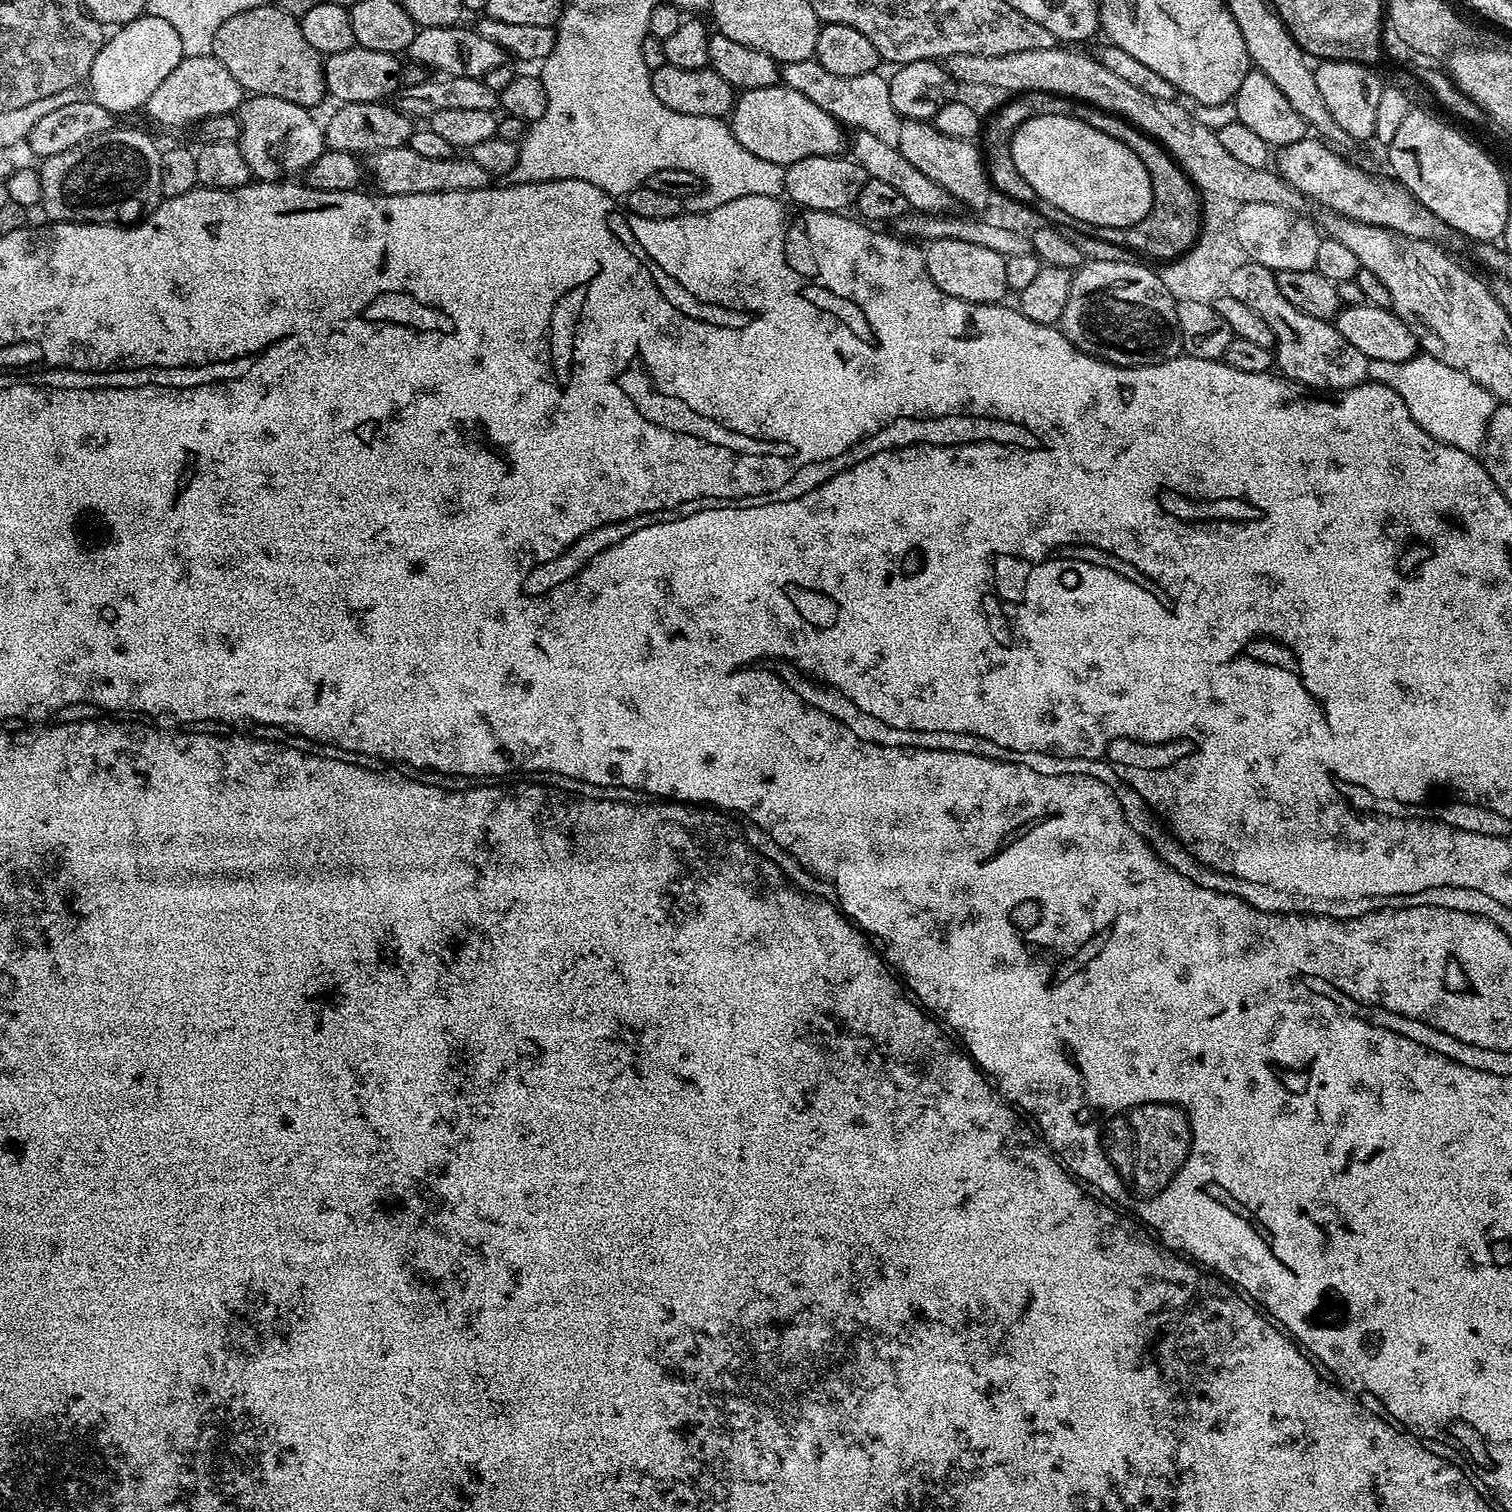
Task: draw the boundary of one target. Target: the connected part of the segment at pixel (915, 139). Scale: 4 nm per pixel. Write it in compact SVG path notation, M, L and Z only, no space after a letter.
M901 119L896 148L915 169L946 190L953 201L960 203L961 200L968 207L965 209L984 208L988 199L994 196L993 186L986 175L985 159L973 141L950 138L939 132L932 122Z

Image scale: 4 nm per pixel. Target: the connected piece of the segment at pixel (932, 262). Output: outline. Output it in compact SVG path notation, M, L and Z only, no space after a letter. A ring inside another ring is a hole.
M933 240L923 249L923 254L924 261L926 262L926 270L930 274L930 278L934 278L934 286L938 286L938 290L942 290L954 298L962 298L966 302L974 302L975 304L999 304L1005 299L1004 295L1009 295L1010 289L1006 282L1006 259L1002 254L986 250L985 247L976 246L971 242L958 242L957 240Z

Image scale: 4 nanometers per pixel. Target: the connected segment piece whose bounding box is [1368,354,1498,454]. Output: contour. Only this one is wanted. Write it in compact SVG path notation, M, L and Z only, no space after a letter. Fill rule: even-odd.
M1417 354L1406 362L1387 364L1370 360L1368 380L1390 386L1390 390L1394 390L1394 394L1406 402L1410 418L1414 418L1414 422L1418 422L1426 434L1463 452L1476 454L1483 449L1488 436L1488 423L1498 401L1485 388L1462 374L1462 370L1454 370L1454 366L1446 366L1446 362L1438 362L1438 358L1433 356Z

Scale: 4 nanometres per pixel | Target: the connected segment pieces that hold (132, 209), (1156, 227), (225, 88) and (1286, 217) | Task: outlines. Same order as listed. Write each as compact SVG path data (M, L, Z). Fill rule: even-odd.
M113 126L108 132L98 134L70 150L62 150L62 154L54 154L39 165L42 178L42 198L40 204L52 222L66 224L119 224L131 225L146 217L160 205L160 165L161 149L144 132L136 128L119 128Z
M1130 124L1130 130L1133 130L1132 136L1122 138L1122 143L1134 150L1134 154L1138 154L1138 162L1142 162L1146 166L1146 174L1150 174L1152 205L1142 222L1128 228L1128 236L1132 234L1132 240L1124 248L1149 261L1171 262L1183 256L1200 235L1202 196L1176 159L1154 137L1146 135L1133 124Z
M185 56L158 85L158 90L150 94L146 113L154 123L164 128L188 128L214 116L235 113L245 96L234 74L230 74L230 70L226 70L215 56Z
M1246 203L1237 207L1235 216L1235 236L1242 245L1245 257L1253 263L1266 266L1272 271L1306 270L1316 267L1318 246L1322 239L1317 225L1308 220L1308 216L1299 212L1286 210L1282 206L1266 203Z

